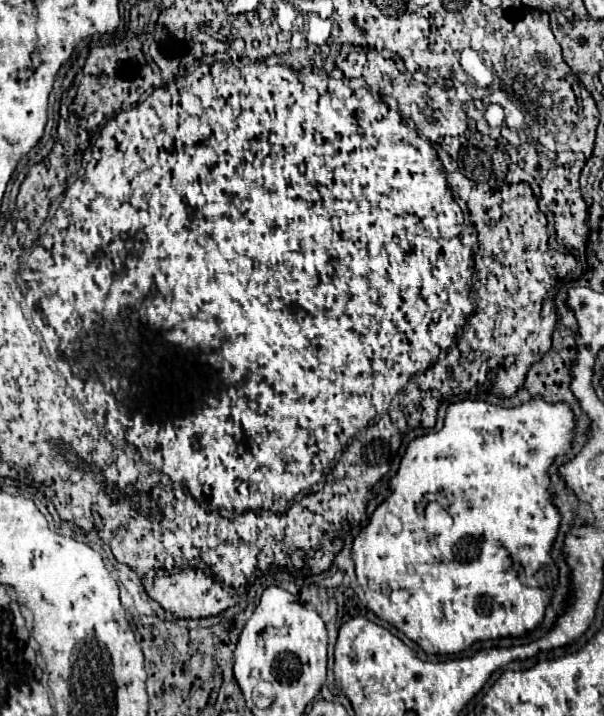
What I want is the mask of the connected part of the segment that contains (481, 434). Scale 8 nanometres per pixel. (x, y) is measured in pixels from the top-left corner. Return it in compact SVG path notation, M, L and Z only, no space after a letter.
M533 398L531 402L521 404L519 408L499 408L479 400L463 400L455 402L447 408L443 428L439 432L431 432L419 436L409 442L399 472L389 480L391 494L375 508L369 524L359 532L353 540L353 562L357 580L365 592L365 606L377 614L377 618L389 622L397 630L401 630L409 640L417 642L425 654L457 654L469 648L473 642L505 638L505 636L523 636L525 632L539 626L545 614L545 606L549 604L549 594L543 592L545 586L545 568L549 566L551 544L557 536L559 514L549 500L547 494L547 468L555 460L555 456L565 454L571 446L573 436L573 412L565 404L547 404L543 398Z

